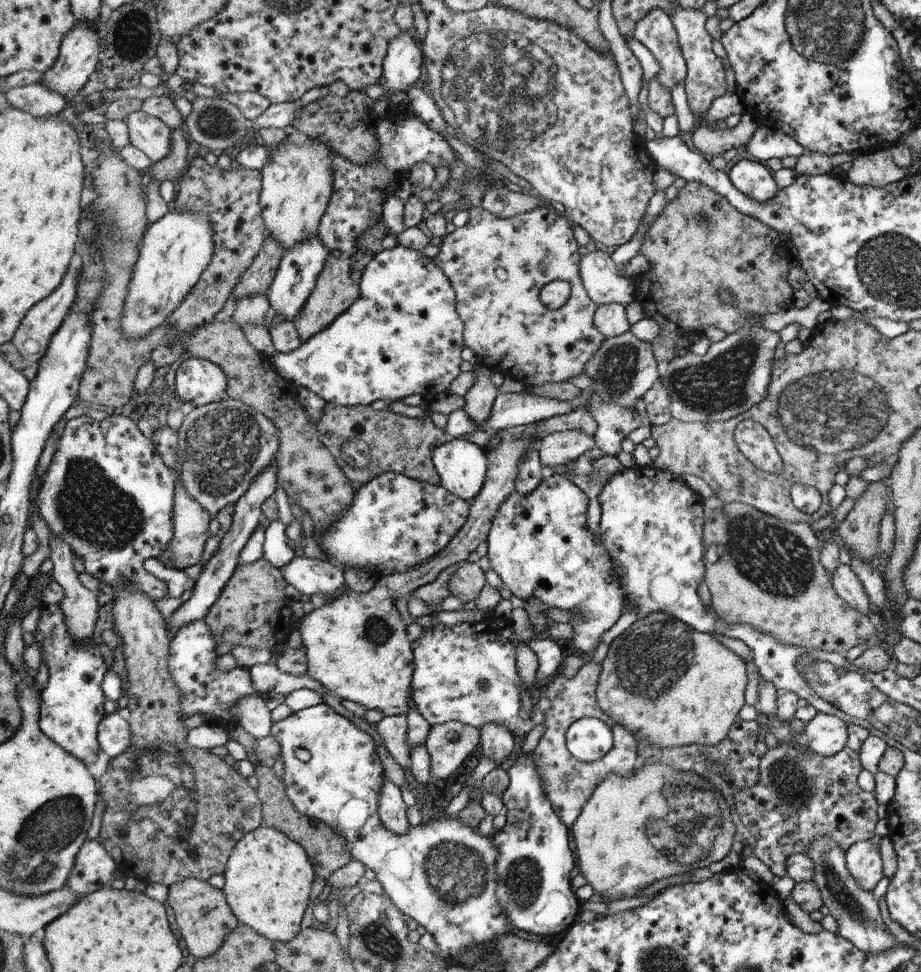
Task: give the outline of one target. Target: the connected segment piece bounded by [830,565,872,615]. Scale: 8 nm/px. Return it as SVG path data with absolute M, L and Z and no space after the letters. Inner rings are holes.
M840 565L830 576L834 590L852 608L858 609L862 614L872 615L869 596L850 565Z

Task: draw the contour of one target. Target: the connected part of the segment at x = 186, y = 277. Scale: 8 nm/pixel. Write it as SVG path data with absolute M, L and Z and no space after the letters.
M168 211L149 225L123 308L121 324L126 340L144 339L167 322L210 266L214 250L214 225L201 213Z

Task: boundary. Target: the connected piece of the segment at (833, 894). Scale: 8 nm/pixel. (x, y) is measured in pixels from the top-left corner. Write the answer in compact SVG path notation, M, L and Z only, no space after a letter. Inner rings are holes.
M826 836L814 839L806 856L813 862L813 881L820 889L823 904L838 923L838 935L849 940L858 950L873 955L885 953L899 944L882 919L874 893L860 888L854 880L846 866L845 852L835 840Z

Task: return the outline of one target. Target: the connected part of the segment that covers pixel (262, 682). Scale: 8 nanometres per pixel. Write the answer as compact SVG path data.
M257 664L249 668L251 679L258 693L274 691L283 695L298 689L310 689L316 692L326 690L319 682L308 676L294 676L283 673L276 664Z

